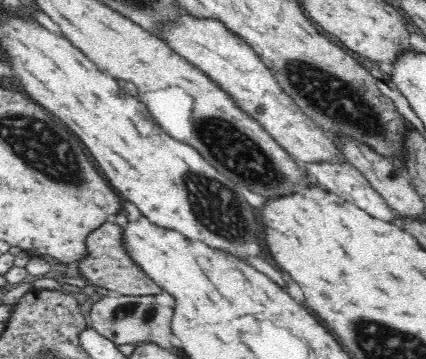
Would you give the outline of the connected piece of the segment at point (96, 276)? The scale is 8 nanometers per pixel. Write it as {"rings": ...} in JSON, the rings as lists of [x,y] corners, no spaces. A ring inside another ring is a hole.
{"rings":[[[104,222],[100,228],[92,230],[84,240],[85,252],[80,260],[75,261],[82,278],[89,284],[96,285],[112,293],[124,296],[156,296],[160,294],[160,288],[152,282],[152,279],[134,263],[132,258],[124,250],[120,240],[121,227],[119,225]]]}

